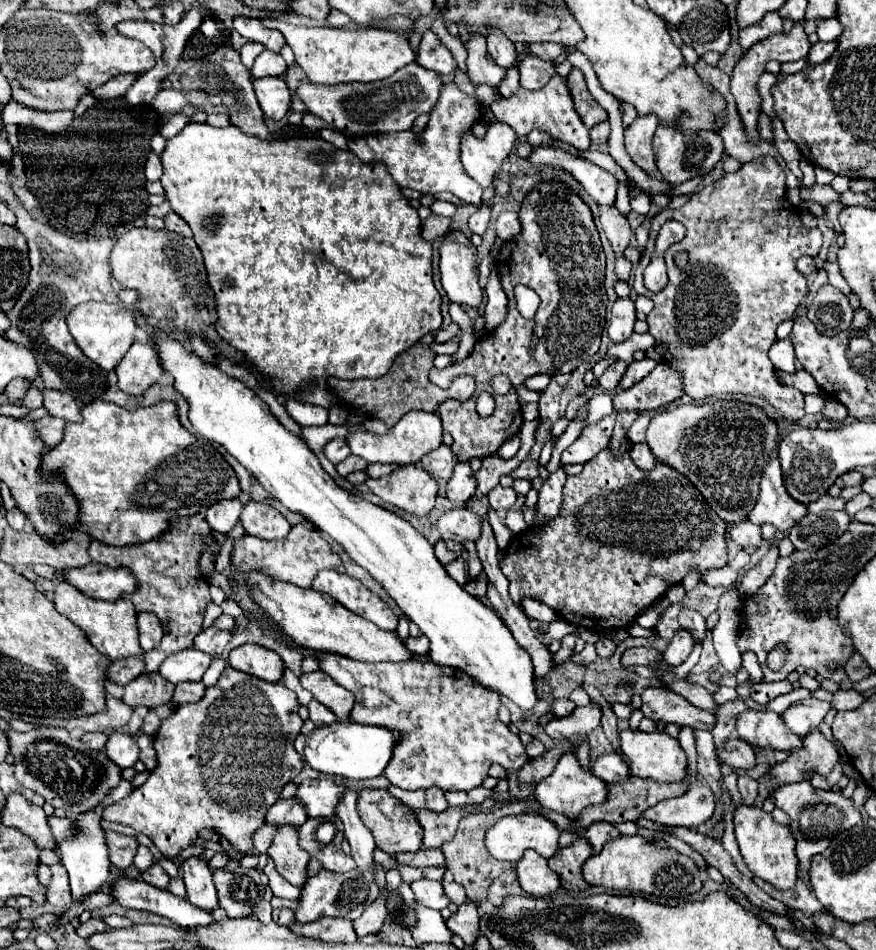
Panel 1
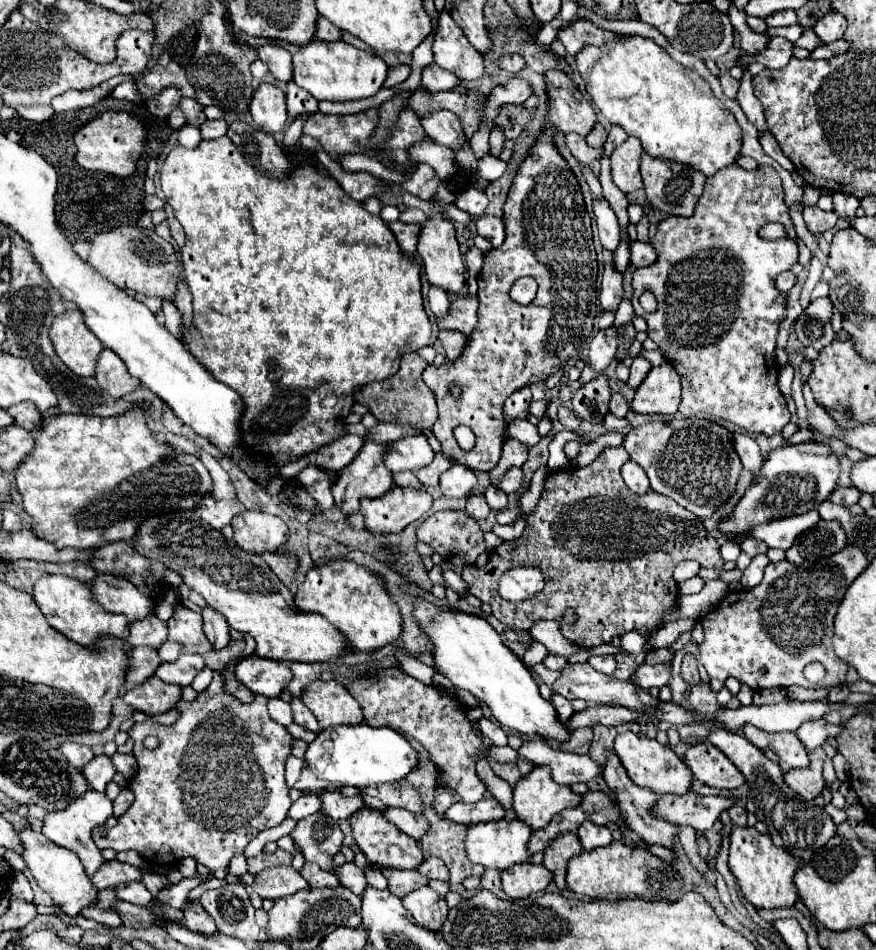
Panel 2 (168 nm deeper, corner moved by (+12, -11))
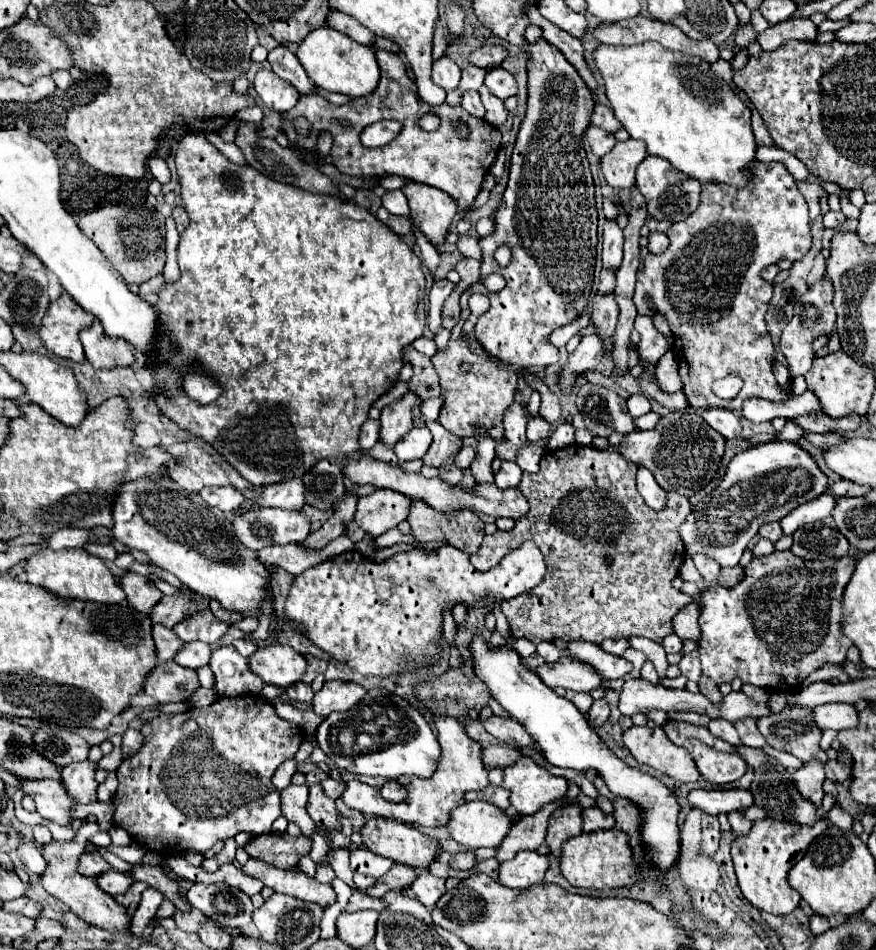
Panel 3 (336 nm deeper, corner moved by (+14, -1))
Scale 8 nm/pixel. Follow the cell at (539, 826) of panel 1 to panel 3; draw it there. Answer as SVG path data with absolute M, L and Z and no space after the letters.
M466 802L450 814L448 830L466 850L476 850L500 848L512 826L514 818L510 818L498 806L488 802Z

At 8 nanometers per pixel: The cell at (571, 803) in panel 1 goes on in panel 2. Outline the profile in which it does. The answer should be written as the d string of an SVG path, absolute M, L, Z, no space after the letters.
M534 766L534 770L526 776L522 776L516 786L514 786L514 800L512 800L512 808L518 820L522 820L524 824L528 824L532 830L544 828L558 812L566 810L566 808L574 808L578 806L582 800L580 794L574 794L570 790L570 786L560 786L552 780L550 776L550 768L548 766Z

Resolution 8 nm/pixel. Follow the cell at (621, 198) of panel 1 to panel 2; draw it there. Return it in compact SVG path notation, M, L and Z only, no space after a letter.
M622 230L622 240L620 240L620 246L618 246L618 250L614 252L614 268L618 270L618 272L626 272L626 268L628 268L628 244L626 244L626 238L628 238L628 234Z

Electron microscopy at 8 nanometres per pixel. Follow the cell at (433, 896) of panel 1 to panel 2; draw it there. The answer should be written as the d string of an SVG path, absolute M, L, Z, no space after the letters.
M430 886L410 892L406 898L406 910L416 918L416 922L428 930L440 930L448 912L446 900L436 894Z

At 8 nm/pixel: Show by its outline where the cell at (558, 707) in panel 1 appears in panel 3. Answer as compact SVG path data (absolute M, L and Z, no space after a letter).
M568 690L566 692L566 698L582 712L582 714L586 714L588 712L588 708L592 706L592 698L590 698L590 694L584 694L584 692L572 692L572 690Z

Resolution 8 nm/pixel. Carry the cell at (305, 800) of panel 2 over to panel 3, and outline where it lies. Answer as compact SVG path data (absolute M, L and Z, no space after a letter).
M326 778L320 782L320 786L324 788L324 794L332 800L340 798L342 796L342 790L346 788L346 782L340 782L340 780L334 780L334 778Z

